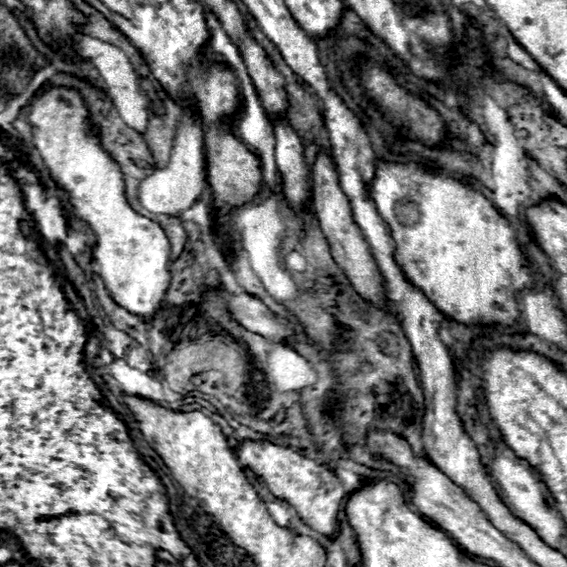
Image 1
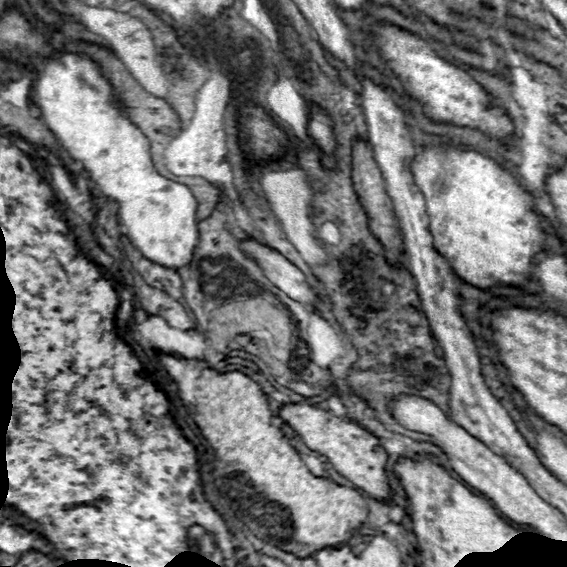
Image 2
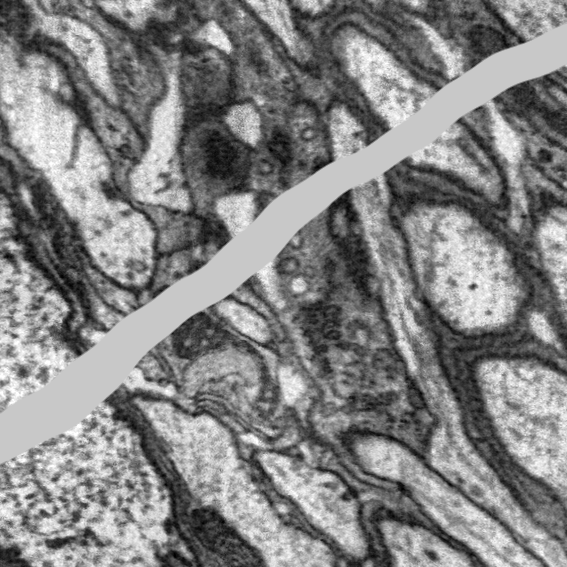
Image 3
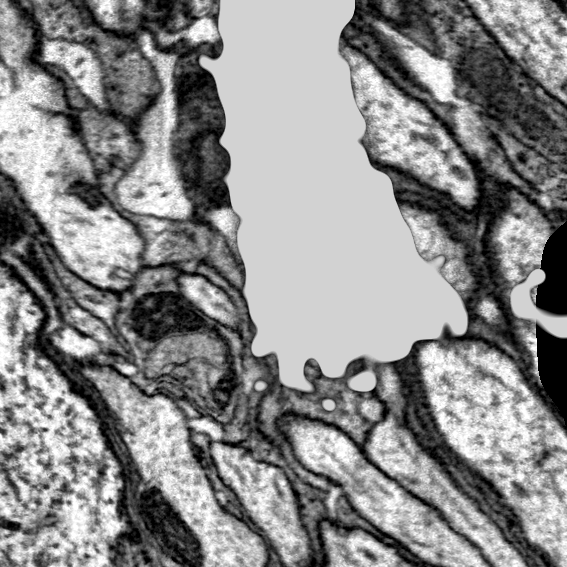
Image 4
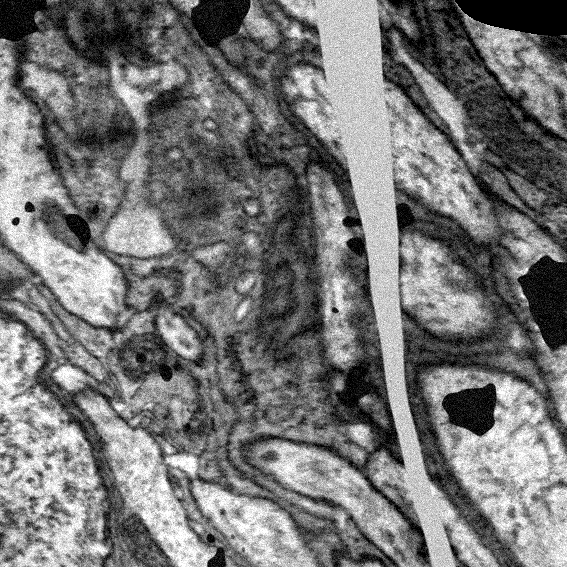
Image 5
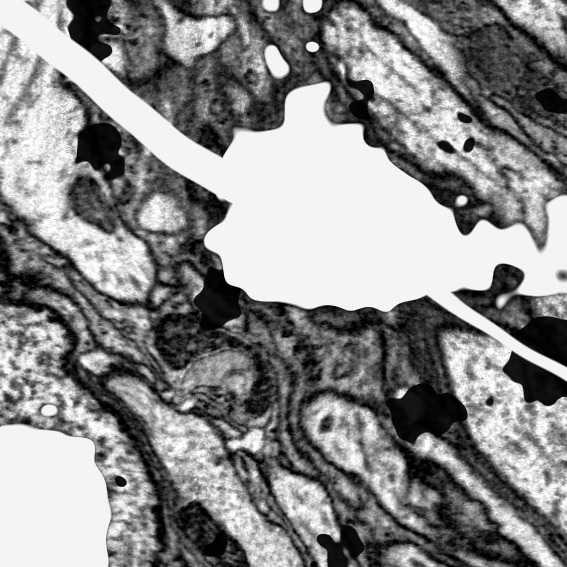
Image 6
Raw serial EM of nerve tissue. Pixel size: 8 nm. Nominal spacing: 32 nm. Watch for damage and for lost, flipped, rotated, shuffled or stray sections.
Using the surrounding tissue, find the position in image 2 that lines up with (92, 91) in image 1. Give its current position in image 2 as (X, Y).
(104, 64)

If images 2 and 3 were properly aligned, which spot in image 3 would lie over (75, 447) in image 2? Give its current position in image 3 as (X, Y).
(59, 485)

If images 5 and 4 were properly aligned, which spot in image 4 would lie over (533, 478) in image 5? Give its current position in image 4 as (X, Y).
(528, 443)

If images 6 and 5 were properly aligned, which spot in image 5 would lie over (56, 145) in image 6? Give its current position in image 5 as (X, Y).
(18, 155)

